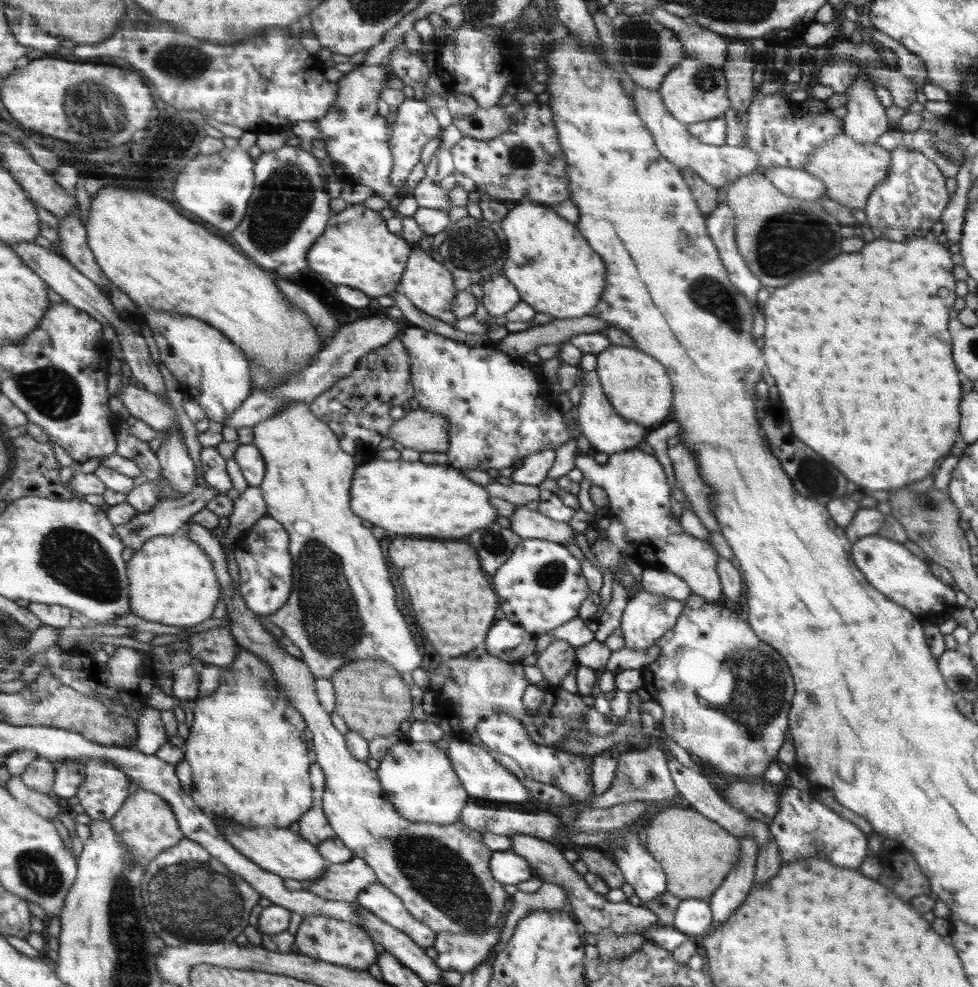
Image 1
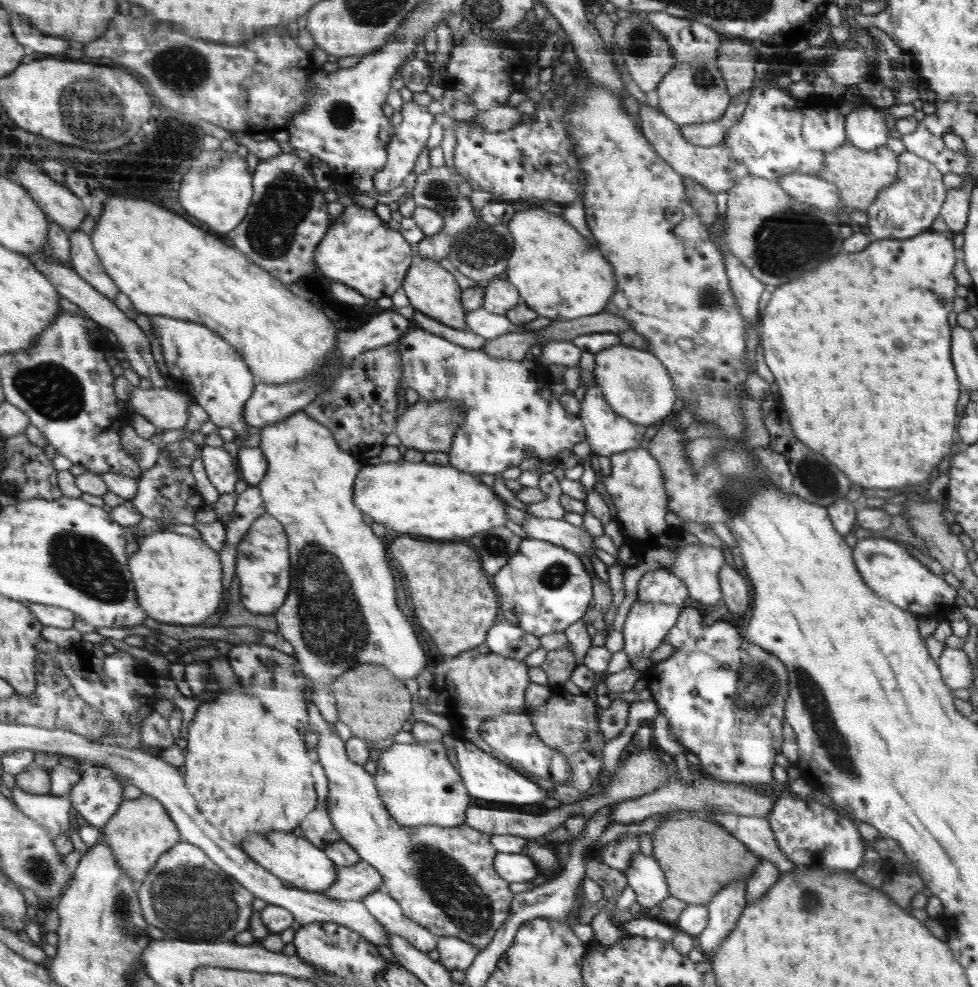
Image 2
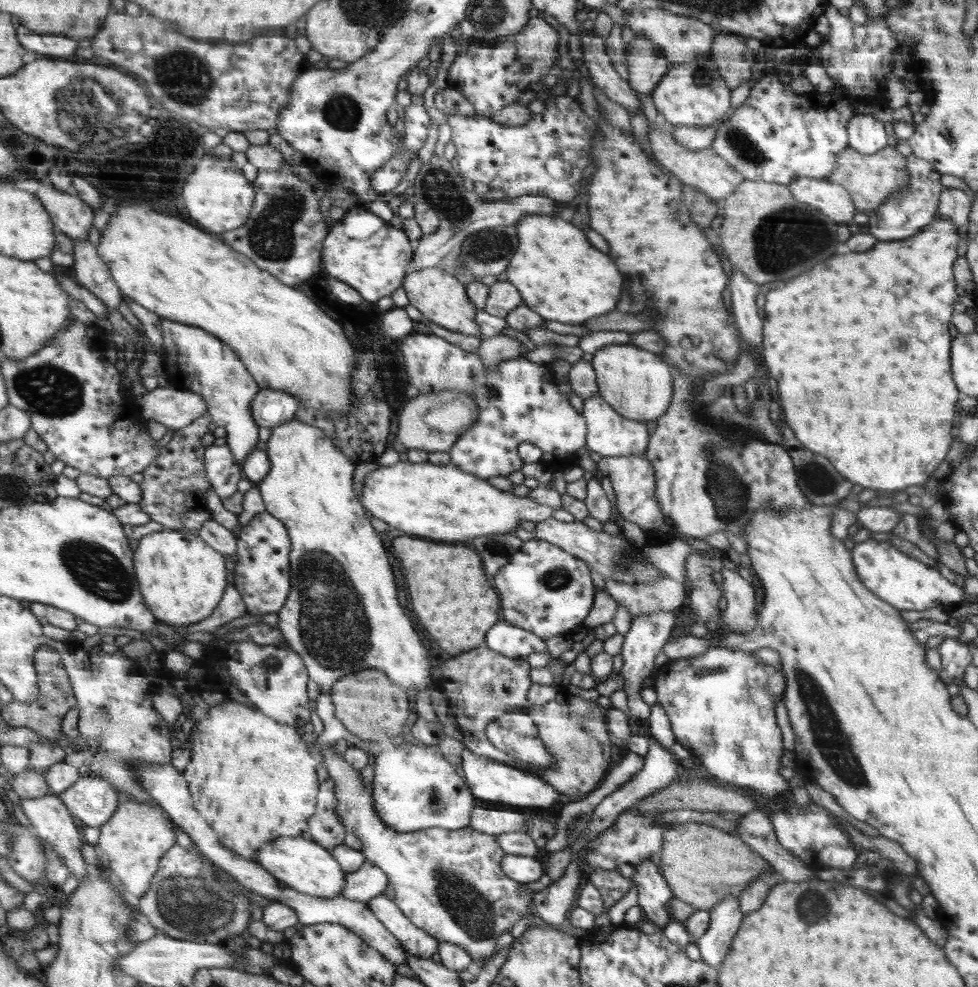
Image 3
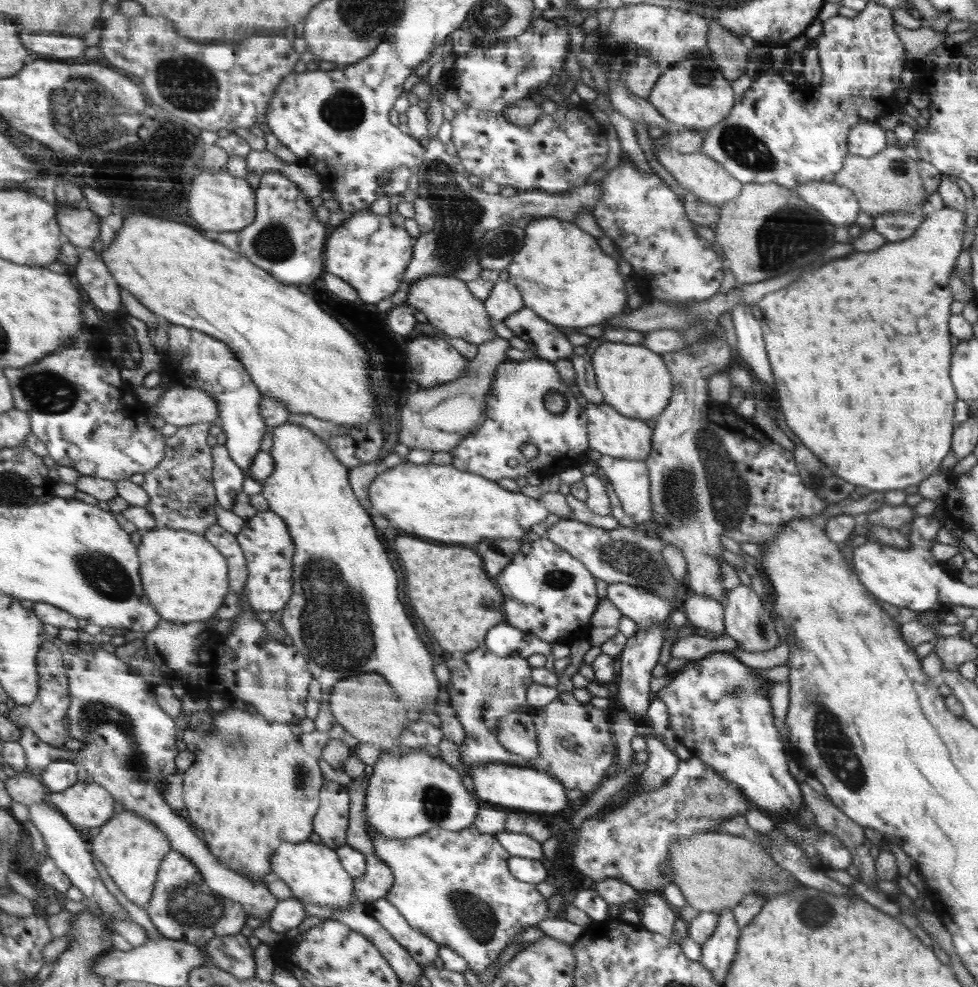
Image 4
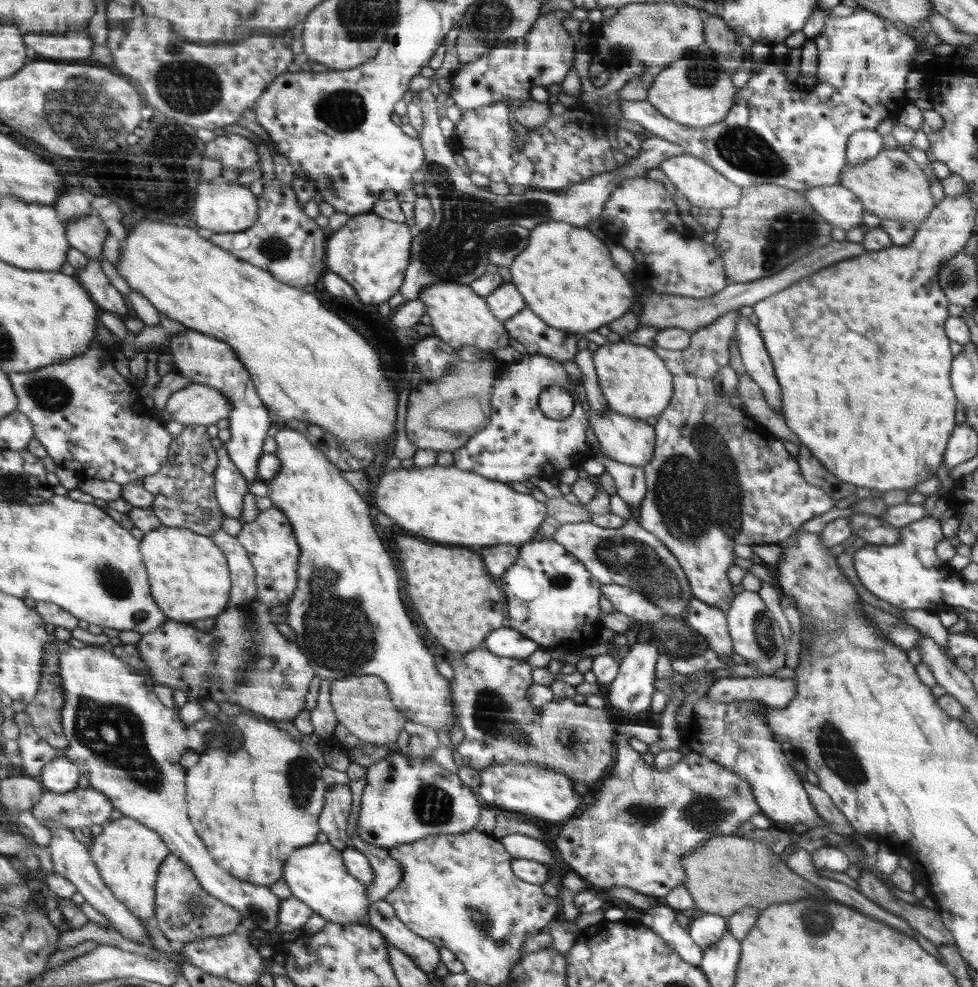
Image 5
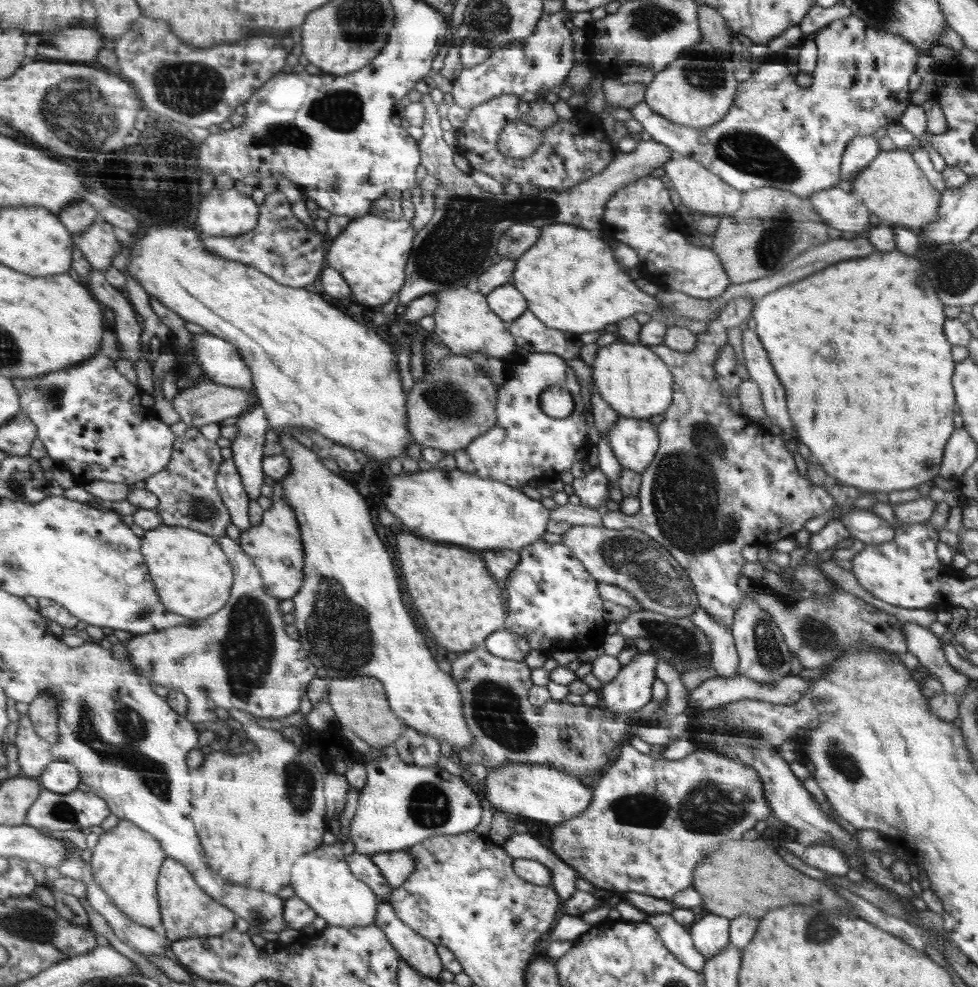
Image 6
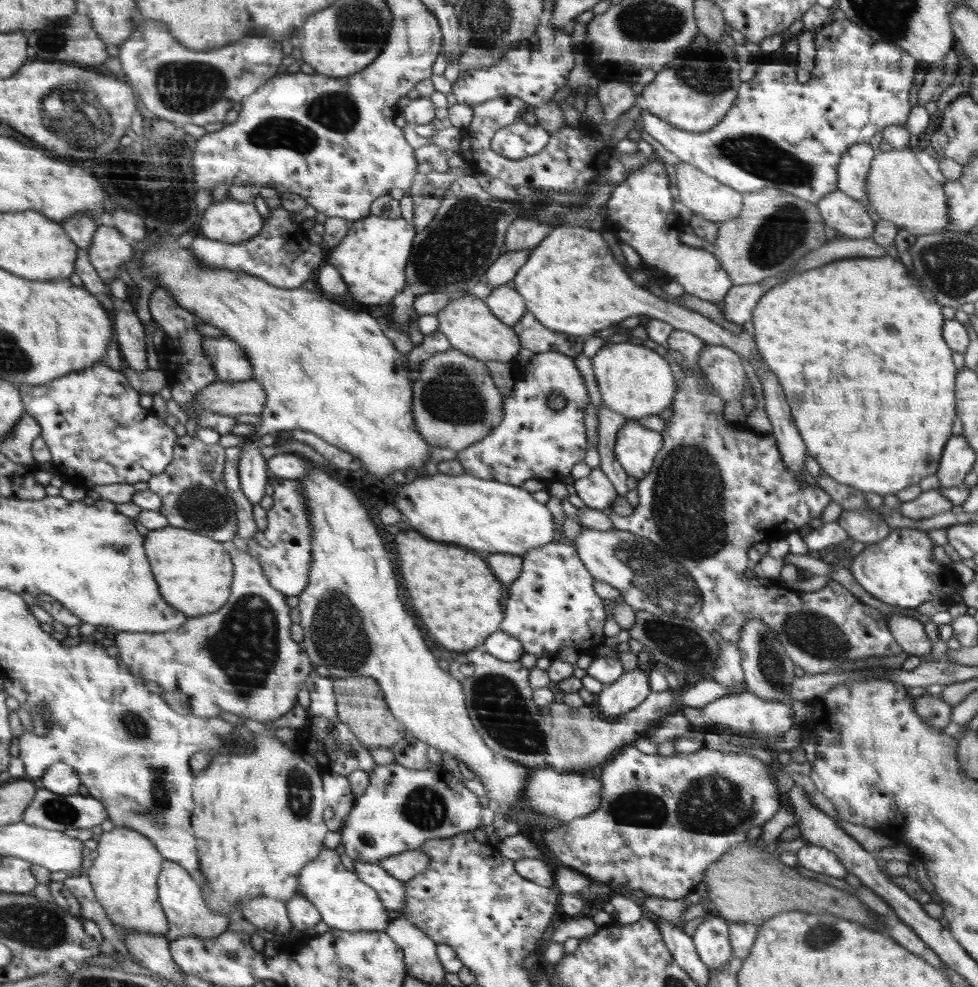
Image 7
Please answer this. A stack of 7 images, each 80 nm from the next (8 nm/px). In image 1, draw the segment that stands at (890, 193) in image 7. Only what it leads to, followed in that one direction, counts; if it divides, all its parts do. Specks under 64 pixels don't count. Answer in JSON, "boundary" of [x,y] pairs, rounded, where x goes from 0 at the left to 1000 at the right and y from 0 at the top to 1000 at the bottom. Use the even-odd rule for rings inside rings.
{"boundary":[[[861,135],[840,145],[840,149],[827,158],[823,173],[842,182],[850,203],[871,213],[883,212],[895,189],[909,178],[911,161],[911,154],[899,147],[881,147]]]}

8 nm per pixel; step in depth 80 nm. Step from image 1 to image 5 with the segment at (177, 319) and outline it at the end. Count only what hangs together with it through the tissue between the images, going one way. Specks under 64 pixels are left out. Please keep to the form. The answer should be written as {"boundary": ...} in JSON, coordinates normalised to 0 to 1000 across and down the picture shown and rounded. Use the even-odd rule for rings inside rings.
{"boundary":[[[192,333],[188,337],[175,340],[173,355],[178,365],[179,378],[191,381],[197,388],[215,390],[231,400],[236,407],[236,419],[233,420],[235,445],[230,448],[234,463],[247,479],[253,488],[264,487],[264,470],[268,462],[268,450],[272,444],[272,436],[276,434],[274,416],[270,406],[264,401],[263,392],[259,388],[258,379],[239,354],[231,345]]]}

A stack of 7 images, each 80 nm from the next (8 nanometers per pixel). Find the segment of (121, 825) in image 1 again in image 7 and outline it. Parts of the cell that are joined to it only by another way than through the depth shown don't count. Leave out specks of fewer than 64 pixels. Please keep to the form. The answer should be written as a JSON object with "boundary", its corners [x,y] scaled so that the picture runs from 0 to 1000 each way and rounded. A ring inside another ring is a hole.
{"boundary":[[[121,838],[113,843],[105,844],[96,858],[100,862],[100,867],[91,879],[90,887],[95,894],[99,912],[109,923],[125,951],[127,952],[130,942],[171,949],[171,928],[161,905],[161,895],[169,868],[162,863],[157,852],[132,838]]]}

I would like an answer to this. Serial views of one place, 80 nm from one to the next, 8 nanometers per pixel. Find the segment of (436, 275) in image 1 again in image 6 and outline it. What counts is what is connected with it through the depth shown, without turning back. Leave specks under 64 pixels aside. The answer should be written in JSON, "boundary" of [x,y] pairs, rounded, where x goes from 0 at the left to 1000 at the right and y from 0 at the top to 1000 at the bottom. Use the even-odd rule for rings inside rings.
{"boundary":[[[479,292],[449,294],[442,296],[442,299],[448,303],[447,314],[442,318],[445,324],[444,337],[451,342],[452,349],[459,351],[463,359],[476,360],[480,357],[494,357],[499,361],[514,365],[520,363],[520,359],[528,358],[529,347],[526,344],[525,337],[520,335],[519,328],[500,312],[499,300],[489,295],[483,296]]]}

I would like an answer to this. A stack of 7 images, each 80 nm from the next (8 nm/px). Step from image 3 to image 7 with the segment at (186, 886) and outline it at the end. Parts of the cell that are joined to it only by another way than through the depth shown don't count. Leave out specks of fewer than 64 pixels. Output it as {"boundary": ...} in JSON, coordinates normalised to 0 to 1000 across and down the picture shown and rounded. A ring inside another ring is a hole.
{"boundary":[[[169,871],[164,891],[161,895],[161,905],[167,923],[171,928],[171,951],[177,953],[182,949],[197,948],[204,950],[221,950],[232,942],[237,932],[235,928],[223,926],[210,917],[211,905],[207,898],[198,892],[197,887],[186,876]]]}

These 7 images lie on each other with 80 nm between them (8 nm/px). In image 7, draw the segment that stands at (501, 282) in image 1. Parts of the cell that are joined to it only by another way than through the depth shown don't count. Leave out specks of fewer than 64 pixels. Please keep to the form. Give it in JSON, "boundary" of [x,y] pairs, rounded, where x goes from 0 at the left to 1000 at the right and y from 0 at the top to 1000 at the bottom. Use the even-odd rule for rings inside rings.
{"boundary":[[[511,289],[509,292],[504,293],[496,307],[500,309],[500,313],[505,320],[509,321],[509,324],[522,331],[540,315],[537,301],[528,292],[524,293],[519,289]]]}

